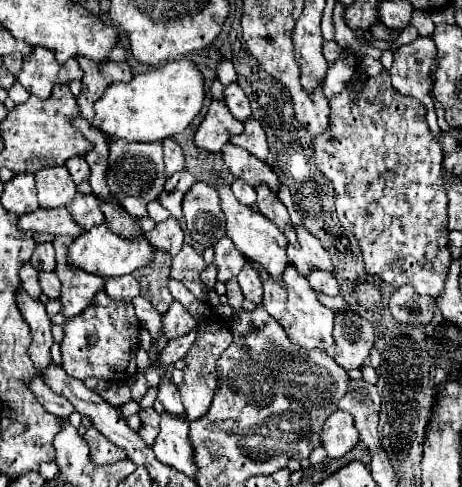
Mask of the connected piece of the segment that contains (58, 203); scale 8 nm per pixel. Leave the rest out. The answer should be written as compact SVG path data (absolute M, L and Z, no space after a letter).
M46 167L36 173L36 189L38 201L44 209L64 207L76 195L76 185L68 175L66 167Z

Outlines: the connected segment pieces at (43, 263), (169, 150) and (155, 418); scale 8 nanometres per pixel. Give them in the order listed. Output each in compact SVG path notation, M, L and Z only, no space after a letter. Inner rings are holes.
M40 243L36 247L30 263L38 271L54 271L56 261L54 261L54 247L52 247L52 243Z
M164 139L164 171L166 175L174 175L178 171L182 171L184 165L184 155L180 145L174 139Z
M148 407L148 409L142 409L142 411L138 413L138 417L140 417L140 421L142 421L142 427L140 427L138 435L142 437L142 441L144 441L148 447L152 447L158 431L160 431L160 413L156 413L152 407Z

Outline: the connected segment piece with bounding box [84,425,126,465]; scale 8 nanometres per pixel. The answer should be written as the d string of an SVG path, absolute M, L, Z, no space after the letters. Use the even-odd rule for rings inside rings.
M94 425L90 429L86 429L84 439L90 445L90 459L96 465L108 465L108 463L116 463L122 461L126 457L126 451L118 445L114 445L112 441L108 441Z

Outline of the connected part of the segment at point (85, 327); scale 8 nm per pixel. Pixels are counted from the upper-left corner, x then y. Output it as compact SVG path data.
M98 291L94 303L84 309L84 313L64 321L64 341L62 341L62 369L76 379L106 379L106 381L126 381L130 379L136 367L138 351L138 331L140 323L134 313L132 303L116 301Z

